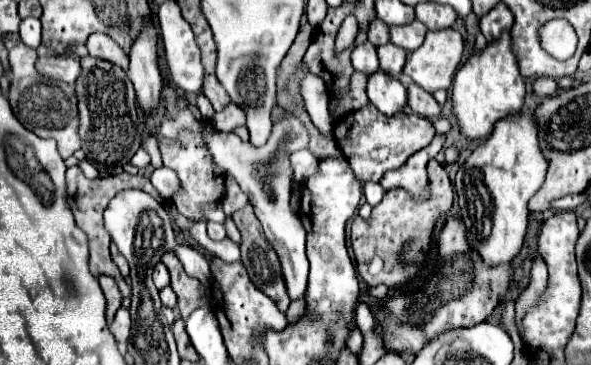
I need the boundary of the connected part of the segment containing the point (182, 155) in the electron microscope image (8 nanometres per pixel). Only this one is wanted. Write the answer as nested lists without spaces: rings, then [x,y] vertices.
[[[184,131],[180,135],[178,141],[168,141],[162,139],[162,135],[156,135],[158,143],[160,143],[160,153],[162,153],[162,161],[166,167],[174,169],[180,177],[182,183],[182,191],[174,197],[174,203],[178,207],[178,211],[188,217],[190,221],[200,221],[204,219],[200,213],[200,205],[208,203],[208,201],[220,201],[224,199],[224,177],[216,171],[216,165],[210,159],[210,153],[206,151],[202,137],[200,135],[190,135],[188,131]]]

